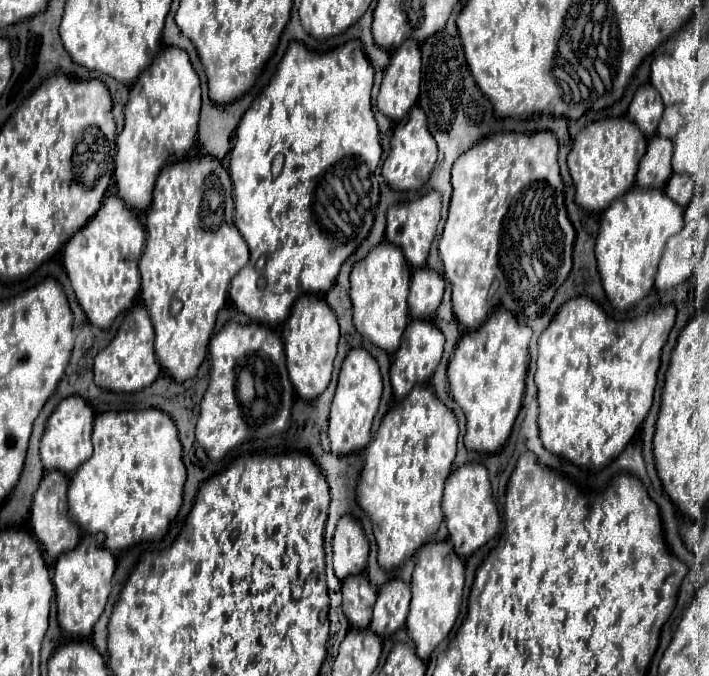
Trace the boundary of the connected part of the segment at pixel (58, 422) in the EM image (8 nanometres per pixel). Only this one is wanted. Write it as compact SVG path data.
M69 396L61 400L55 412L49 416L45 434L41 438L41 460L47 470L59 470L63 474L73 474L79 464L91 456L91 432L93 432L93 410L81 396Z

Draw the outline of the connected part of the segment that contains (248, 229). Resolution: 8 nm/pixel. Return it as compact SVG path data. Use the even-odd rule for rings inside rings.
M349 40L327 53L311 52L311 49L291 42L269 86L239 122L229 172L235 186L235 224L249 246L251 260L249 266L239 270L231 280L229 296L251 320L263 324L283 322L289 316L291 302L301 294L327 292L335 282L341 264L367 236L379 200L375 168L383 152L377 120L371 110L371 86L373 66L363 52L361 40ZM275 154L285 156L285 168L277 178L271 176ZM261 256L265 258L265 266L263 270L255 270L255 262Z

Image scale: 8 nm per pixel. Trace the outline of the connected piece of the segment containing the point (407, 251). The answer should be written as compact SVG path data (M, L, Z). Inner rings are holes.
M429 190L427 194L423 194L417 200L411 202L403 202L403 204L393 204L387 210L387 232L385 238L391 240L391 244L399 244L399 248L403 248L403 254L407 256L407 262L413 268L421 268L427 260L431 242L435 238L435 230L437 224L441 220L441 194L439 190Z

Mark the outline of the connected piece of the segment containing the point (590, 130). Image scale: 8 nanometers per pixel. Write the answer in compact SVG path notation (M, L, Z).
M605 118L589 122L573 140L567 156L569 174L575 184L575 202L589 212L603 212L615 196L621 196L635 184L639 160L647 148L647 138L639 132L639 126L627 118Z

